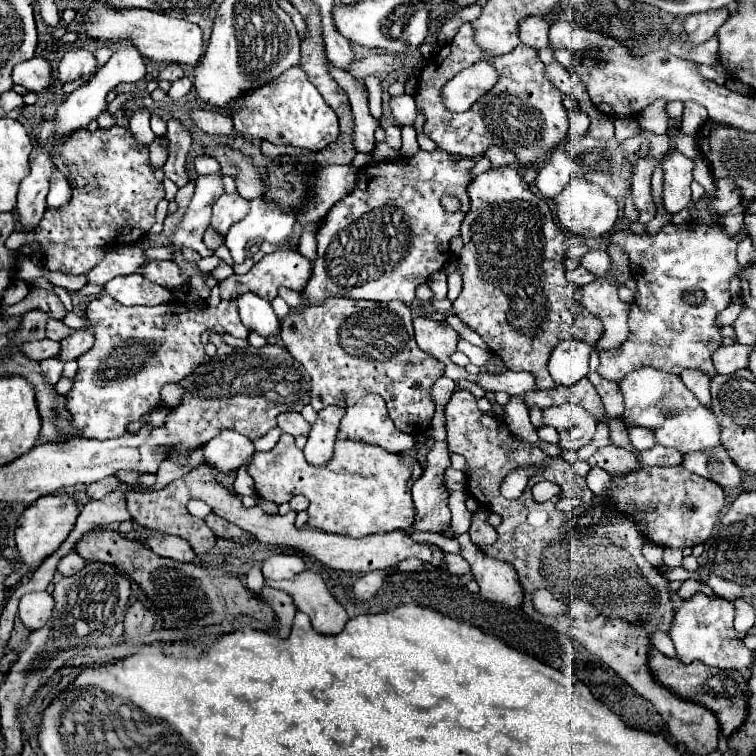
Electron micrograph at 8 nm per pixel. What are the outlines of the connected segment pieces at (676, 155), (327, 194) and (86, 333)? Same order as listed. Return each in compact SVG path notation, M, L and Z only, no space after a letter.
M678 150L666 152L660 160L664 170L664 208L670 214L680 212L692 200L692 168L694 160L686 158Z
M326 166L316 174L316 186L312 198L298 210L296 218L304 224L304 234L298 244L298 252L306 256L310 262L316 258L316 236L314 228L326 212L356 186L358 168L354 166Z
M92 324L84 330L74 330L72 336L64 338L60 344L62 344L62 350L58 354L58 360L62 362L68 362L68 360L78 360L82 354L86 354L90 350L94 342L94 330L92 330Z

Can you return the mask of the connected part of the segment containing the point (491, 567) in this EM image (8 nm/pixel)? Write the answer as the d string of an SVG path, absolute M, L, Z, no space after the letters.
M468 533L461 534L457 539L461 545L460 556L472 566L472 574L480 586L480 594L486 600L518 608L522 604L524 590L514 566L482 554L482 550L472 544Z

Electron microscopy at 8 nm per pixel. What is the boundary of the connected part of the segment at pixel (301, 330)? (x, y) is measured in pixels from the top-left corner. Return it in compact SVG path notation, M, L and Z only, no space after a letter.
M332 298L332 302L324 302L324 306L306 306L298 314L290 314L282 320L282 340L286 350L302 362L302 366L312 376L312 408L322 410L326 406L352 406L360 396L378 394L384 398L388 406L388 414L394 426L412 436L424 434L434 416L434 406L430 398L430 388L444 374L444 366L436 362L430 354L418 348L414 340L412 314L410 308L400 302L368 302L368 300L348 300L348 298Z

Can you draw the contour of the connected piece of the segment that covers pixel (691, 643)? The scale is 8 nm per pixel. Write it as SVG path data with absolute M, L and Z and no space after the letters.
M696 594L692 600L682 602L676 608L674 624L670 630L670 638L676 646L678 660L682 660L684 664L700 660L708 666L738 668L738 670L750 666L754 654L752 650L742 646L742 642L736 638L732 620L734 620L734 606L726 600L710 600L704 594Z

